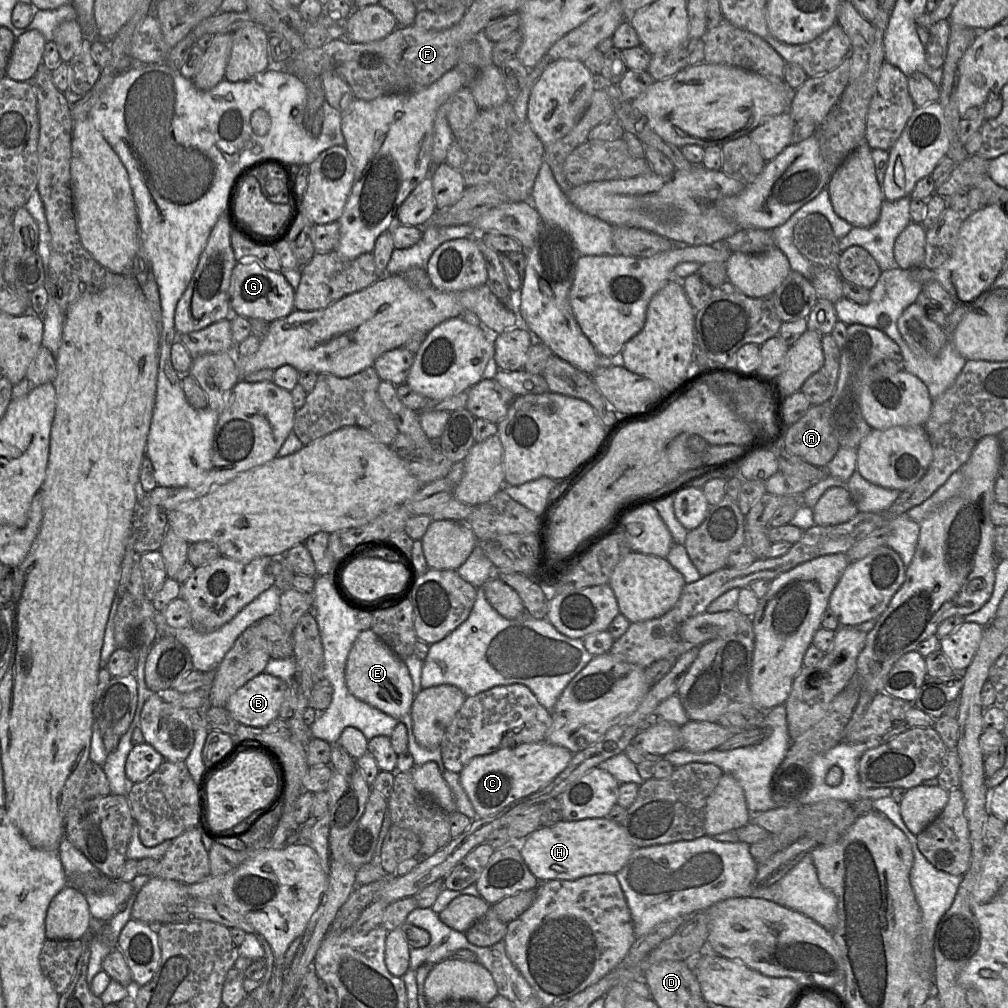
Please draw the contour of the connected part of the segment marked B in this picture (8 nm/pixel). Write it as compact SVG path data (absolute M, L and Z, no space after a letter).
M263 672L239 688L225 709L242 725L266 727L279 718L287 687L282 679Z

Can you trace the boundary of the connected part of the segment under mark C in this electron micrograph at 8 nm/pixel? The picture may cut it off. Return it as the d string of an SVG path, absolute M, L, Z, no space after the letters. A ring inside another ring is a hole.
M547 741L524 743L474 757L459 773L460 782L479 818L504 813L513 804L548 785L569 765L574 754Z

